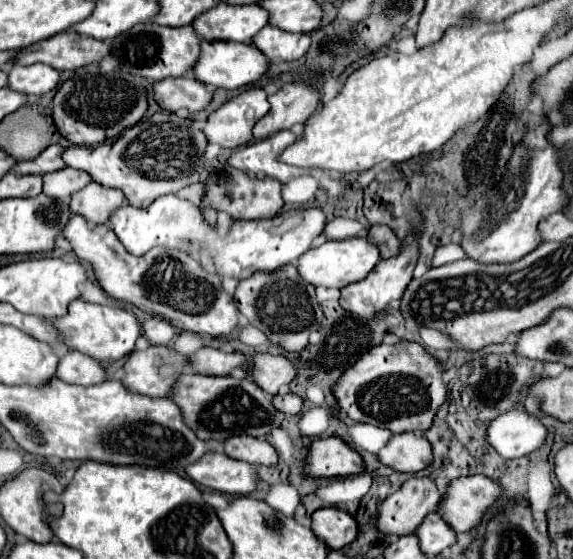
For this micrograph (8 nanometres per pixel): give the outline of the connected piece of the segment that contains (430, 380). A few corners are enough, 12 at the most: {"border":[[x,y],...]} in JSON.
{"border":[[415,341],[367,351],[333,393],[353,421],[425,433],[447,397]]}

